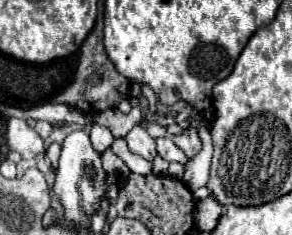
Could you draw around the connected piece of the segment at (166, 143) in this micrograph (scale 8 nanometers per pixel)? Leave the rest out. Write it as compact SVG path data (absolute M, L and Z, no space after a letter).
M157 138L157 152L163 160L175 160L179 164L187 162L187 156L181 152L181 148L173 144L171 138Z

